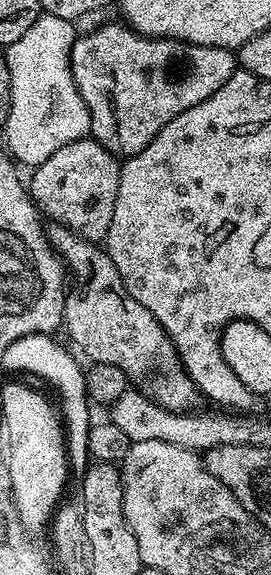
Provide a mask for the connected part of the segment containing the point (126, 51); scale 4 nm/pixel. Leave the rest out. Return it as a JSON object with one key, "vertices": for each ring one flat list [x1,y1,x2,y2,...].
{"vertices":[[119,24,100,25,93,33,88,33,85,37,84,34,77,36,76,42,72,44,72,78,90,111,91,136,106,151,116,154,117,158,127,159,133,157,138,151,142,151,142,147,146,147,146,143,150,143,150,139,154,139,154,135,158,135,158,131,162,131,162,127,166,127,166,123,170,123,170,119,174,119,174,115,182,115,182,111,186,111,190,107,198,107,198,103,202,103,202,99,210,99,210,95,214,95,214,91,218,91,218,87,222,87,222,83,226,83,226,79,230,79,230,75,236,73,238,57,233,50,222,47,191,45,185,41,171,41,168,37,144,37,127,24]]}

